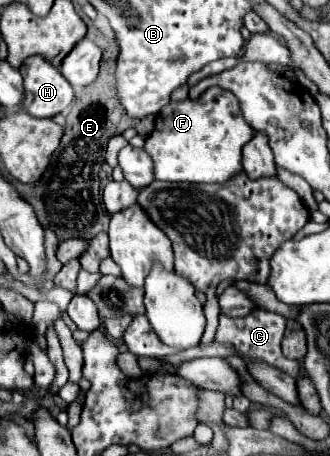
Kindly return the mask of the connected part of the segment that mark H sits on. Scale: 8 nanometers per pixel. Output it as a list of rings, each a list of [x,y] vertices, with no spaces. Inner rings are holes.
[[[29,56],[19,68],[23,76],[23,112],[35,118],[53,118],[73,102],[73,88],[61,72],[41,56]]]

